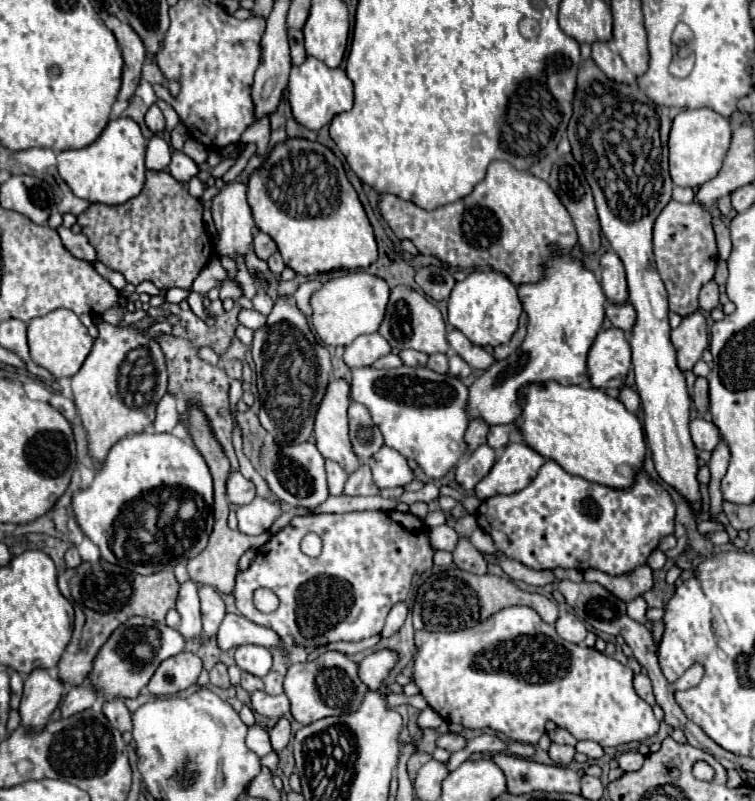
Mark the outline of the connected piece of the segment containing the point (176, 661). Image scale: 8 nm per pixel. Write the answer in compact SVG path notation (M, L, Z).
M179 653L175 657L165 659L155 675L151 677L147 689L161 697L161 695L173 695L177 691L183 691L197 683L197 677L201 673L203 665L201 659L195 653Z

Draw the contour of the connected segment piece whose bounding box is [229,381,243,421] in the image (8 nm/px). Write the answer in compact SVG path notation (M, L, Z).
M231 381L231 391L229 391L229 401L231 401L231 413L233 413L233 421L235 421L235 413L237 413L237 401L241 399L243 389L241 389L241 381Z

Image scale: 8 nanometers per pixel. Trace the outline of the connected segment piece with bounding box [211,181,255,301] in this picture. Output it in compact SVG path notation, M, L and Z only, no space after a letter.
M231 181L227 183L225 187L219 189L219 193L211 199L211 213L213 213L213 221L215 221L215 227L217 227L217 233L219 233L219 241L217 241L217 251L219 251L219 257L221 257L221 263L223 267L229 271L229 279L221 285L219 289L219 299L225 301L227 297L231 299L237 299L241 297L241 289L239 285L233 281L235 279L235 261L233 257L235 255L245 255L253 243L253 227L255 227L255 221L253 221L253 215L251 215L251 207L247 203L247 197L245 197L245 191L247 191L247 185L241 183L241 181Z

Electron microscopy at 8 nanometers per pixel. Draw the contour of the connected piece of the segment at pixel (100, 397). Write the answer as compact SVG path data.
M105 321L99 323L98 331L99 335L95 339L91 353L87 355L81 369L71 377L71 387L83 427L87 429L89 435L89 453L91 457L103 461L109 449L119 439L131 433L141 433L147 425L153 423L157 401L167 393L167 367L165 367L165 355L155 337L145 335L133 327L115 327Z

